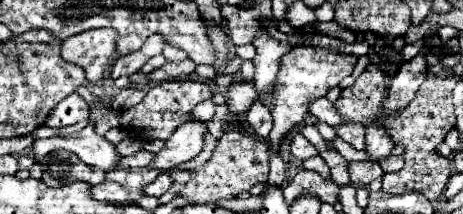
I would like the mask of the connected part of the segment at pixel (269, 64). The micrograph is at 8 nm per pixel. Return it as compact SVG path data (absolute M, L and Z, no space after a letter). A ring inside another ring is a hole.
M270 36L256 38L254 46L256 46L256 56L252 60L256 66L254 86L256 86L256 92L260 98L260 96L264 96L264 92L268 92L268 88L272 88L272 80L276 80L280 60L290 50L290 46L284 42L278 42Z

